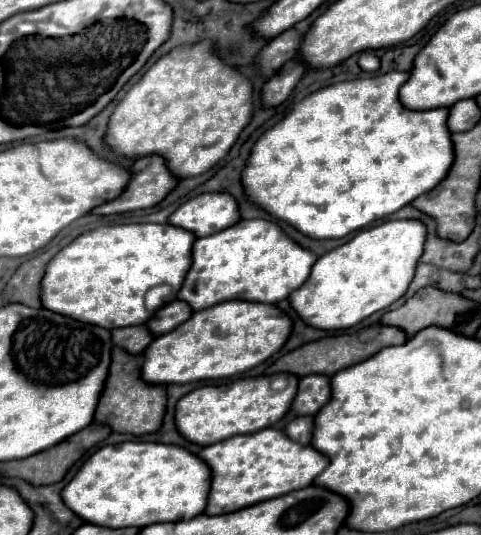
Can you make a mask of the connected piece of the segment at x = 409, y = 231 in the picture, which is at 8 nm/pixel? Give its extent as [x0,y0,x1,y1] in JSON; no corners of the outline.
[290,221,426,329]

